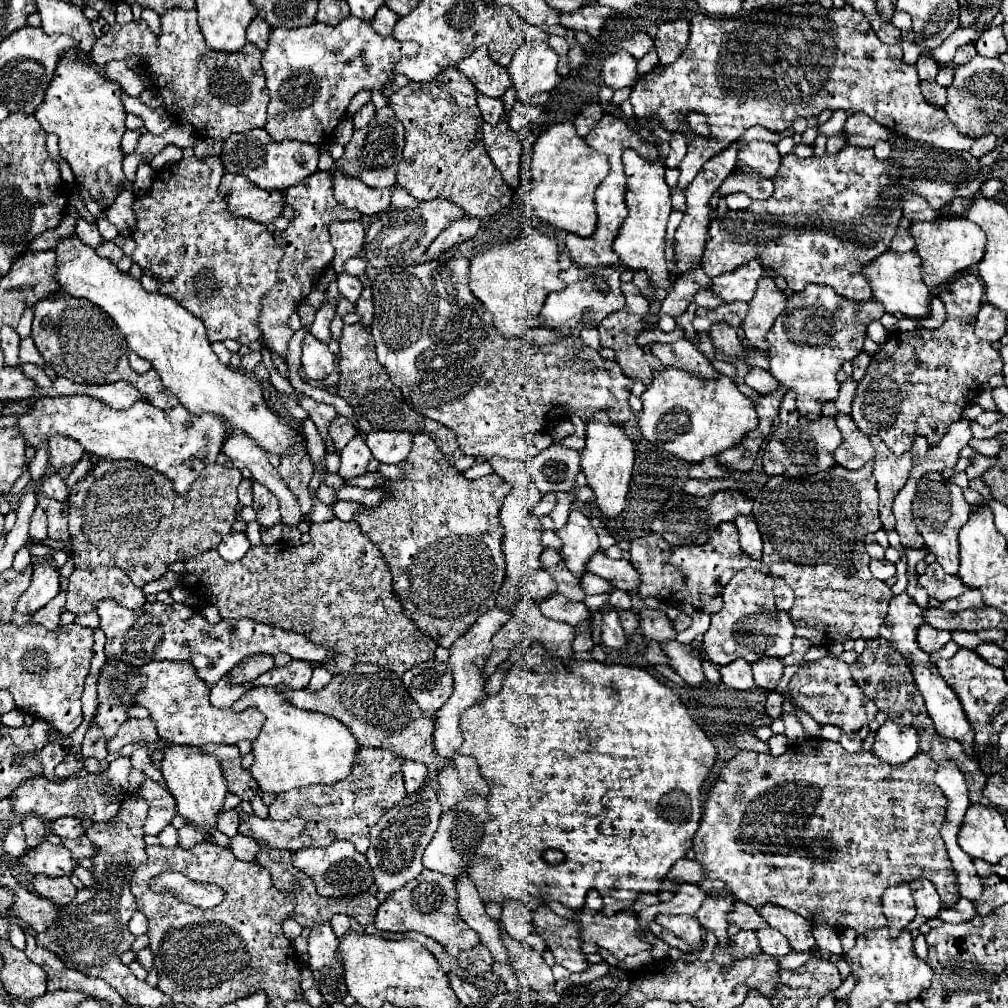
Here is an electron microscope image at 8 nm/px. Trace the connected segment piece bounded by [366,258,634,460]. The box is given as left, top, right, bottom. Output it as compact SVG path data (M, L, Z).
M444 258L444 260L432 260L426 264L418 264L418 266L398 266L398 270L366 270L368 276L372 278L372 294L374 294L374 320L372 320L372 336L376 342L376 352L378 352L378 362L386 368L386 372L390 374L394 386L398 386L402 390L402 396L406 398L408 406L426 416L432 418L444 426L448 426L450 430L456 432L458 444L462 448L462 452L466 456L472 458L492 458L492 456L500 456L500 458L510 458L510 460L524 460L528 458L528 454L524 454L524 438L534 436L538 432L544 430L544 426L556 418L566 418L572 414L578 414L584 422L588 422L596 412L606 410L610 414L610 422L612 424L626 424L632 418L632 410L628 406L628 398L630 398L630 388L634 384L632 378L626 378L618 366L618 362L614 360L604 360L596 350L592 350L590 346L586 346L580 338L558 338L552 344L546 346L536 346L524 338L500 338L498 330L494 330L492 326L492 318L490 312L486 312L486 308L474 298L474 294L470 292L470 276L468 276L468 266L470 262L466 258Z

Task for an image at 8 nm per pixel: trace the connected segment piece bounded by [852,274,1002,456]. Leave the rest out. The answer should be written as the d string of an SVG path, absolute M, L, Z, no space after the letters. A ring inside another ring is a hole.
M964 274L950 282L950 286L942 286L938 298L946 306L946 322L936 330L916 328L912 332L890 334L890 340L884 342L880 352L872 358L866 376L858 384L852 404L852 418L856 426L868 436L880 436L896 456L910 450L914 436L924 436L930 446L938 444L948 424L960 420L962 408L974 400L982 382L994 374L1000 374L1002 370L1000 354L990 346L990 342L978 340L974 334L974 318L980 310L980 304L984 302L984 286L980 278L974 274Z

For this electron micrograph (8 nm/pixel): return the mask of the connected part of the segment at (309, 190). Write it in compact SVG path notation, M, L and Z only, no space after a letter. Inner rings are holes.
M316 170L296 186L288 188L286 202L296 210L296 218L288 224L286 230L278 232L278 244L284 250L284 260L280 260L278 264L278 282L262 298L262 312L260 312L260 330L264 334L264 340L282 358L286 358L288 340L292 338L292 330L288 328L290 314L296 310L296 304L300 304L310 294L314 284L320 280L324 270L334 260L334 248L330 244L330 234L328 234L330 222L362 218L358 210L350 210L334 200L332 176L330 172L322 172L322 170Z

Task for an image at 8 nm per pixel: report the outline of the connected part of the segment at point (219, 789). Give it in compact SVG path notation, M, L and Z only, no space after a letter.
M170 746L164 752L164 760L160 766L164 774L164 782L168 792L176 800L178 814L196 828L206 828L206 840L212 840L212 834L216 832L216 818L222 810L224 798L228 794L226 778L222 776L220 764L214 756L202 754L198 748L192 746Z

